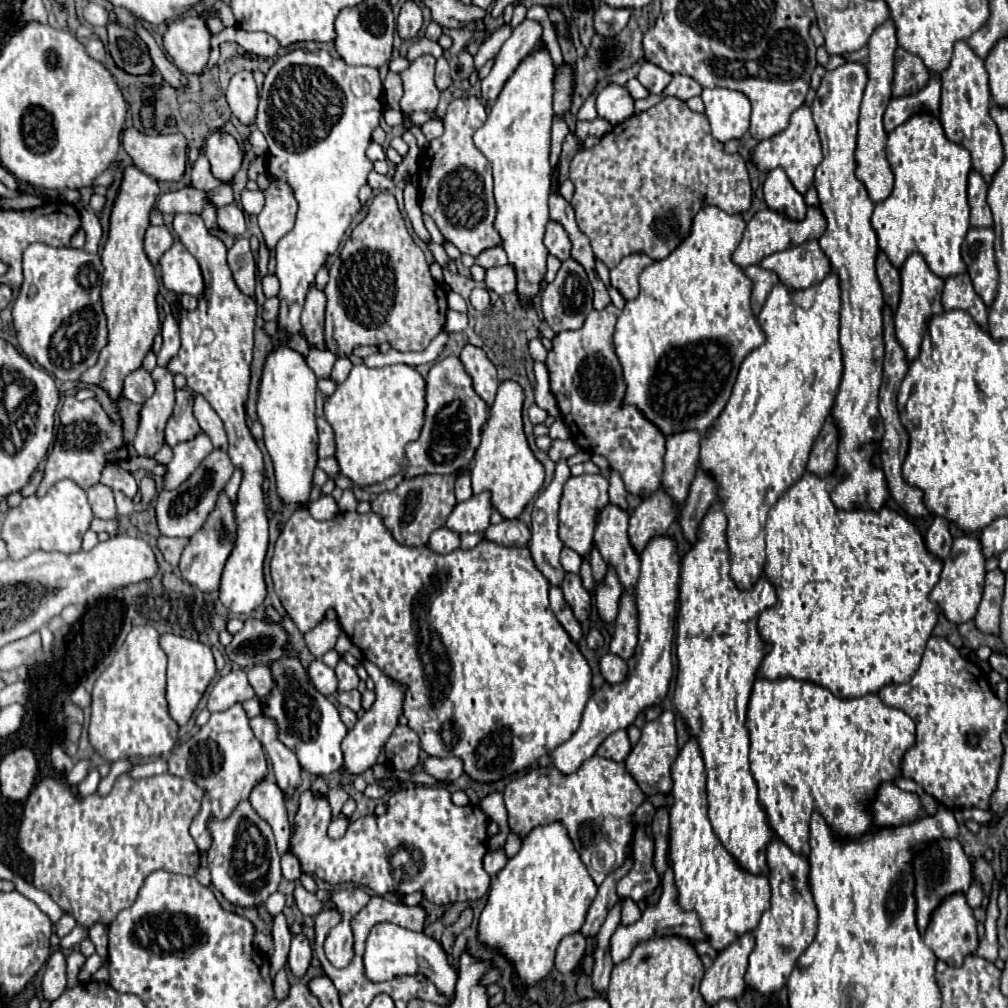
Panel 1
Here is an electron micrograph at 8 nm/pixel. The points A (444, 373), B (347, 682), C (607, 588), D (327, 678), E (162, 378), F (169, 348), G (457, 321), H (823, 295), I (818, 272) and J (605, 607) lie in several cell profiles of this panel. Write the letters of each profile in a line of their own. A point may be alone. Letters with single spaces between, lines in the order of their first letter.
A
B
C J
D
E
F
G
H
I

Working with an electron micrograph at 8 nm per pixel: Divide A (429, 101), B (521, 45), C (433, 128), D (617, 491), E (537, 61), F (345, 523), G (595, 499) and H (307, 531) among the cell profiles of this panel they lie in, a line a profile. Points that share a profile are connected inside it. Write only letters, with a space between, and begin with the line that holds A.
A
B
C
D
E
F H
G

